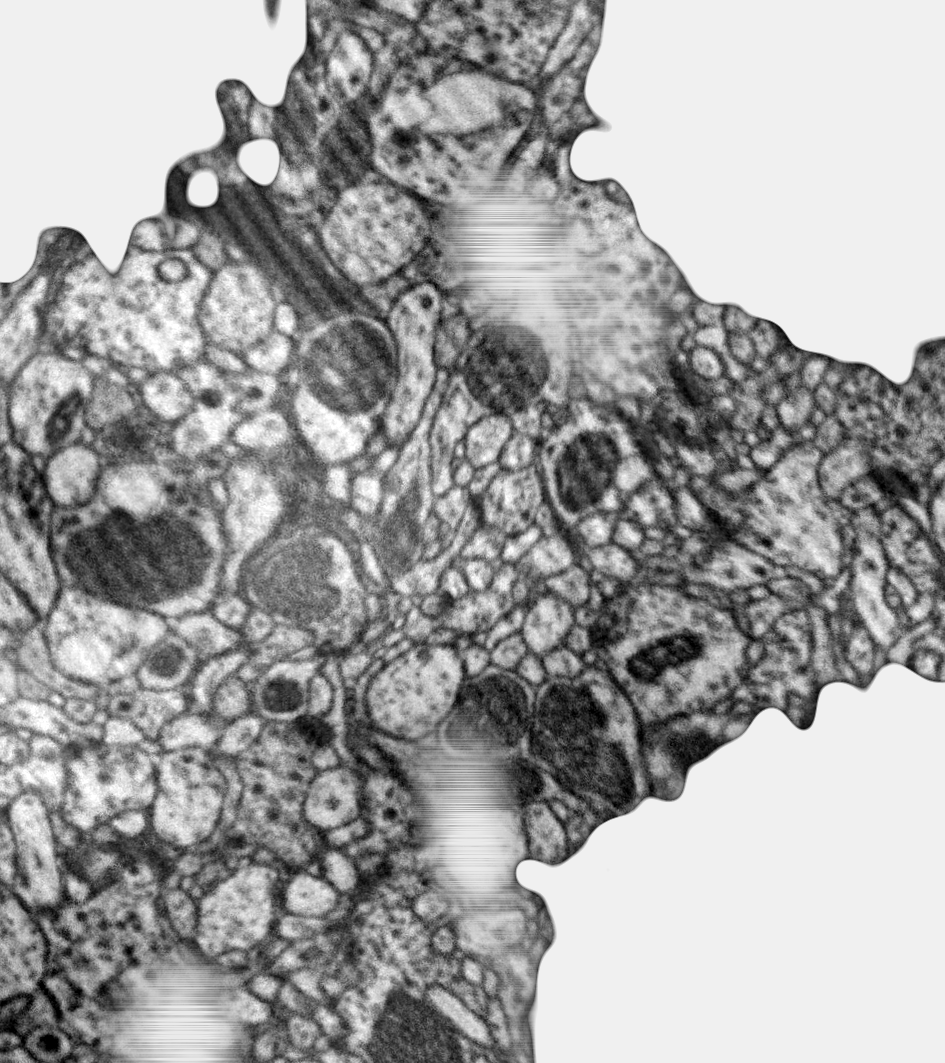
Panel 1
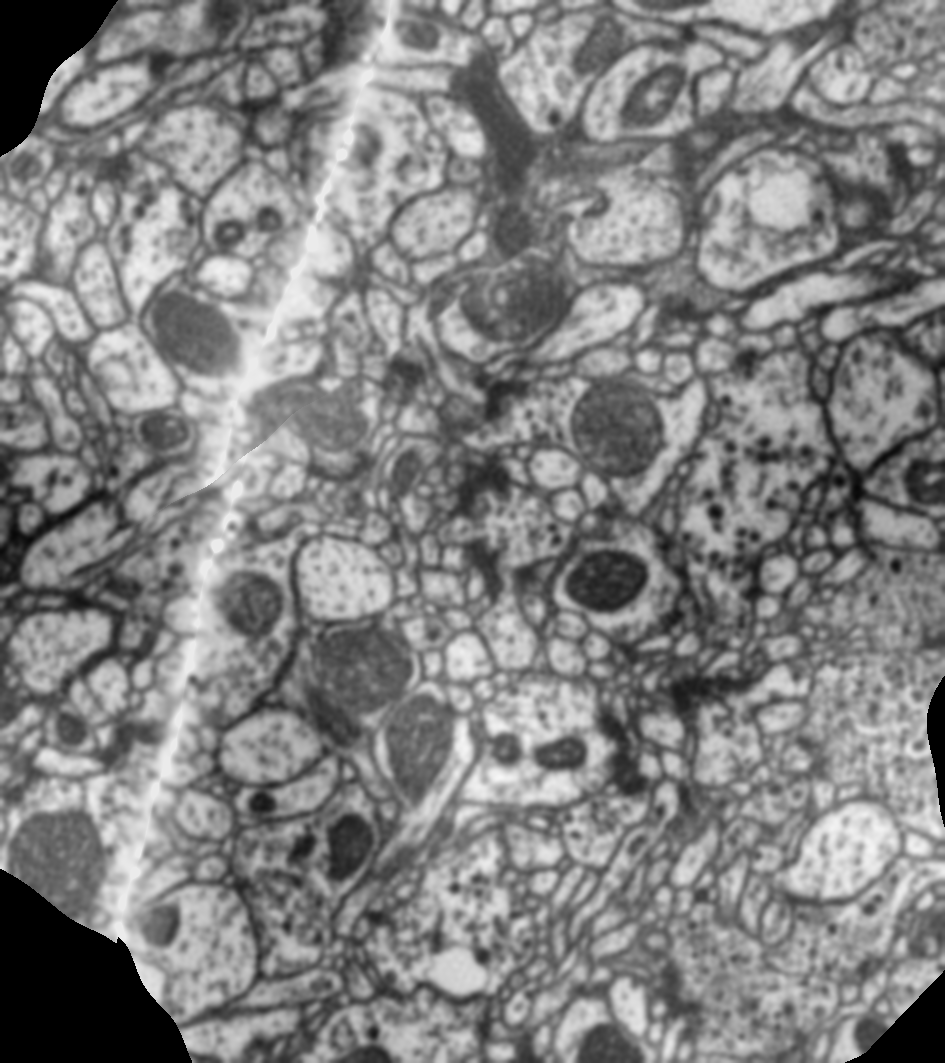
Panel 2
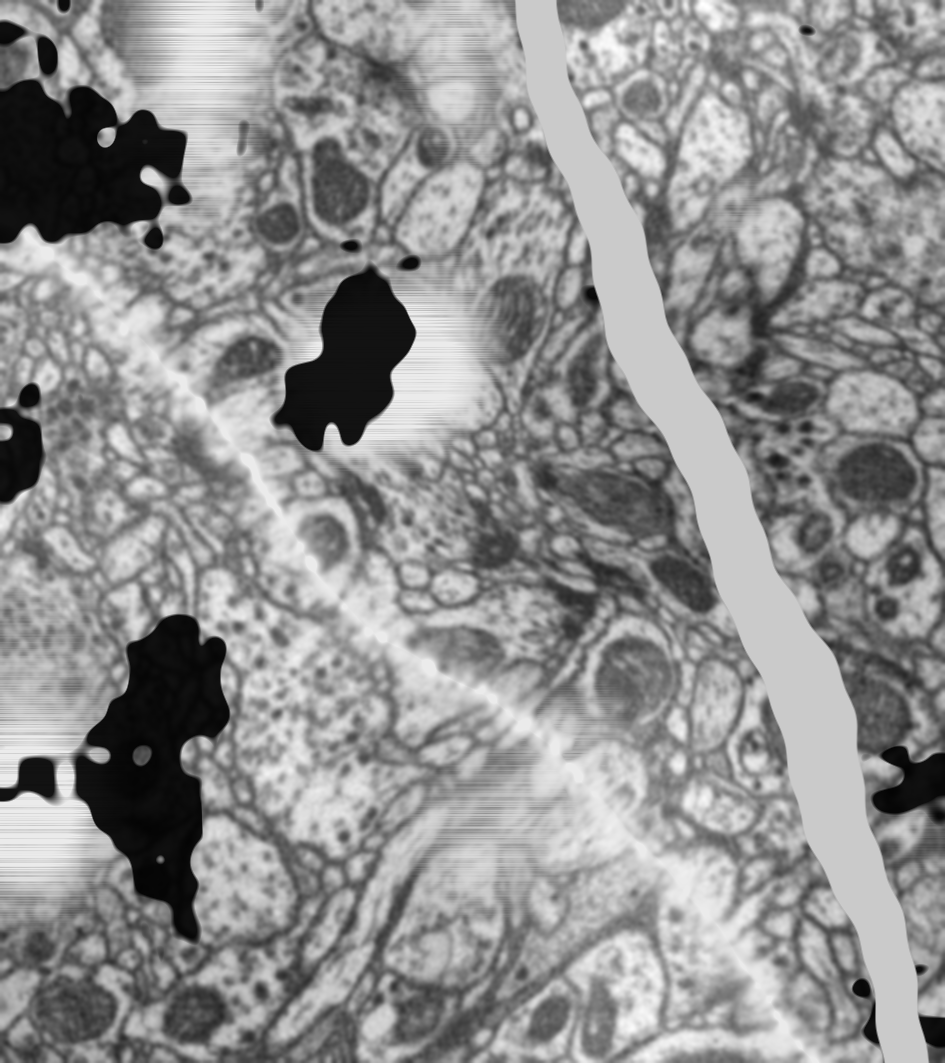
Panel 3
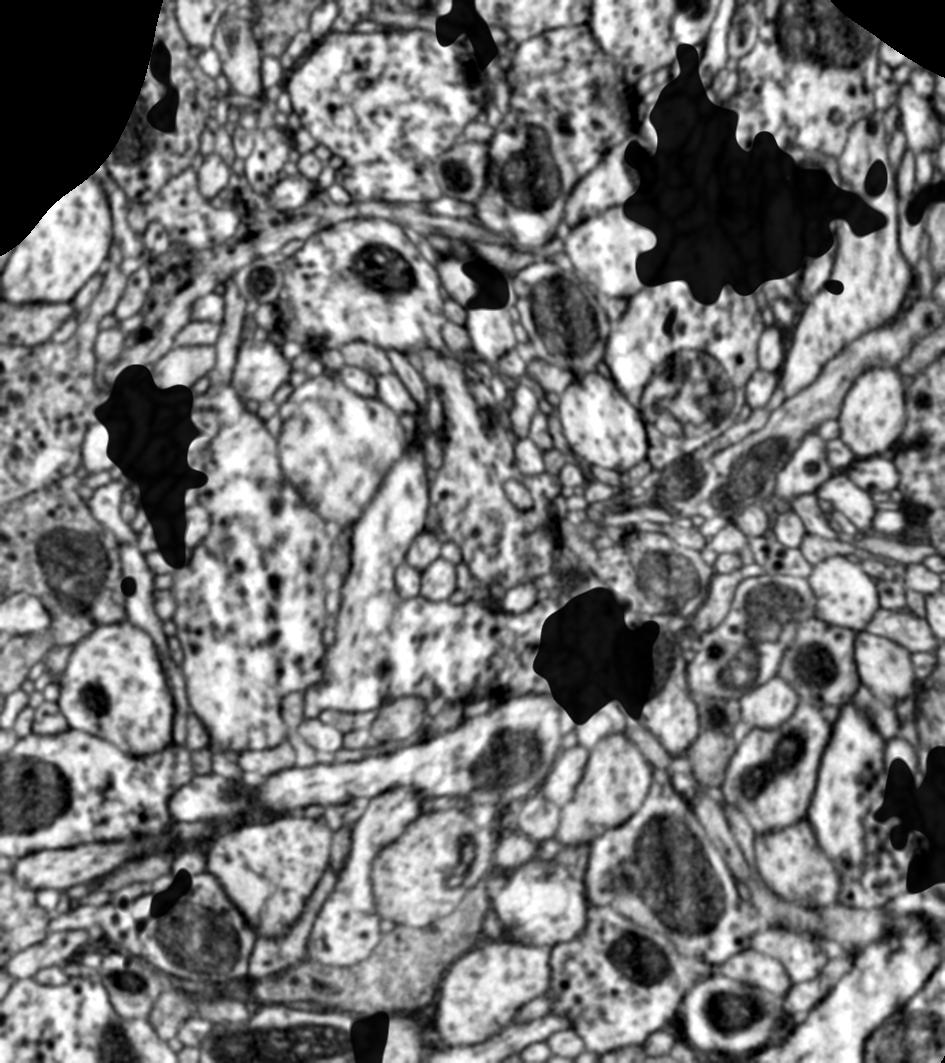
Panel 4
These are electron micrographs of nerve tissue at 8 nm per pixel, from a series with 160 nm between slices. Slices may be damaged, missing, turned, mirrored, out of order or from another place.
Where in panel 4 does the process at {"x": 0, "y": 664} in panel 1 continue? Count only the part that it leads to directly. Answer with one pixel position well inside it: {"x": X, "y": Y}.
{"x": 942, "y": 615}

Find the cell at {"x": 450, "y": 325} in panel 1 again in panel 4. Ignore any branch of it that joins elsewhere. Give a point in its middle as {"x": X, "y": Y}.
{"x": 401, "y": 719}

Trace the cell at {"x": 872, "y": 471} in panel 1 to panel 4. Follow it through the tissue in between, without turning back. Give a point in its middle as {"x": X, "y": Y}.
{"x": 183, "y": 369}

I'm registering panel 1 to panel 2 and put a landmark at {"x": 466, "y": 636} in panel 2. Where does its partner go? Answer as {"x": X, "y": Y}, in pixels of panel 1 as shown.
{"x": 536, "y": 625}

